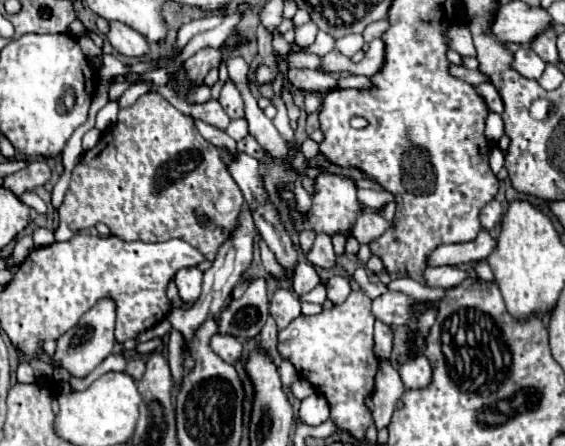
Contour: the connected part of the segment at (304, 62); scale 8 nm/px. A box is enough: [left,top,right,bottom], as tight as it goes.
[289,54,321,70]

